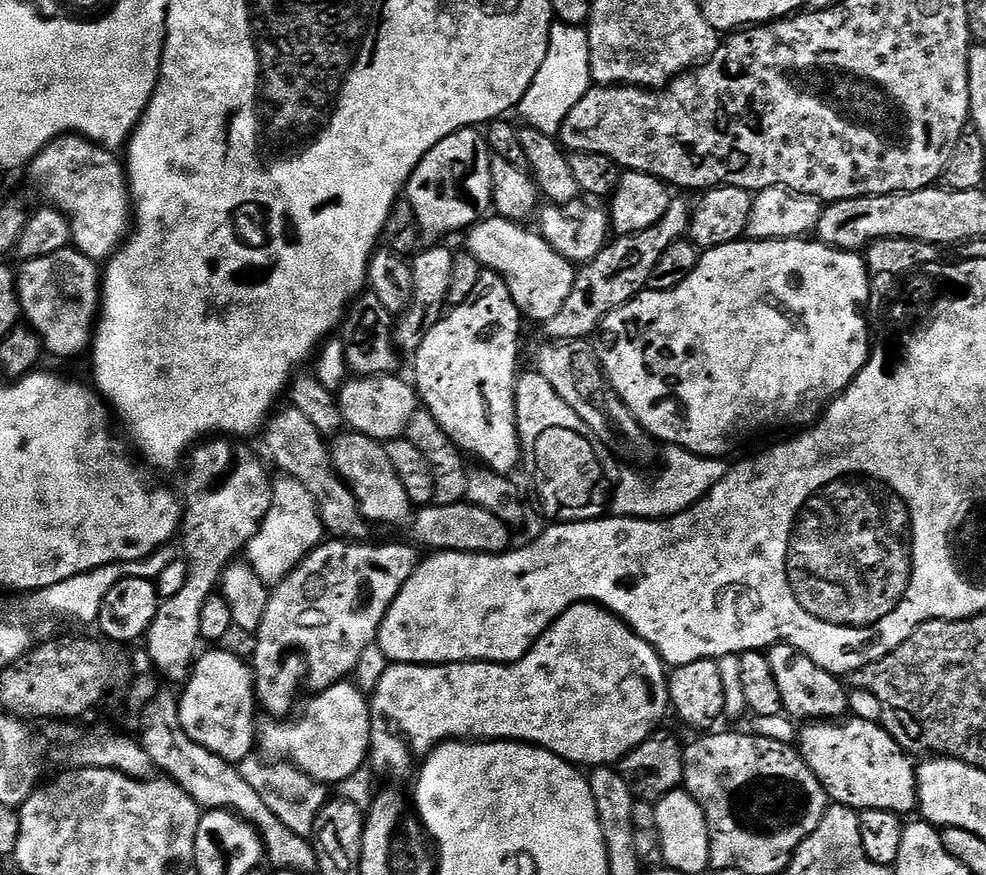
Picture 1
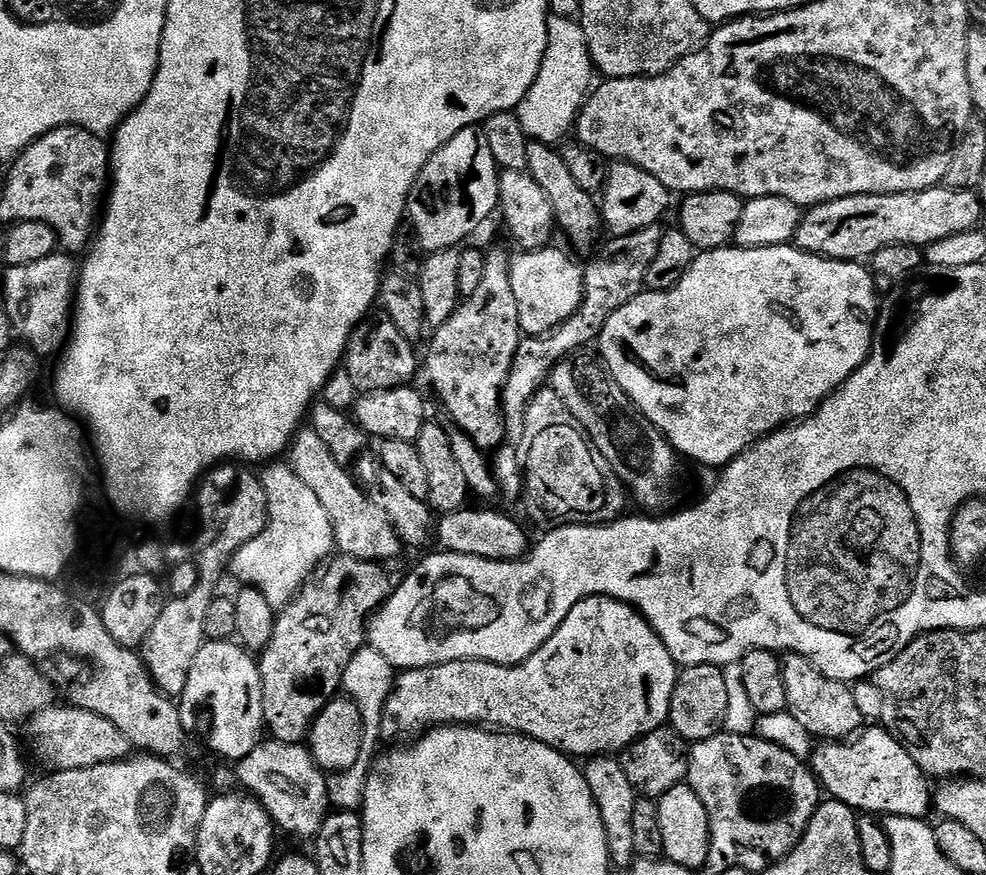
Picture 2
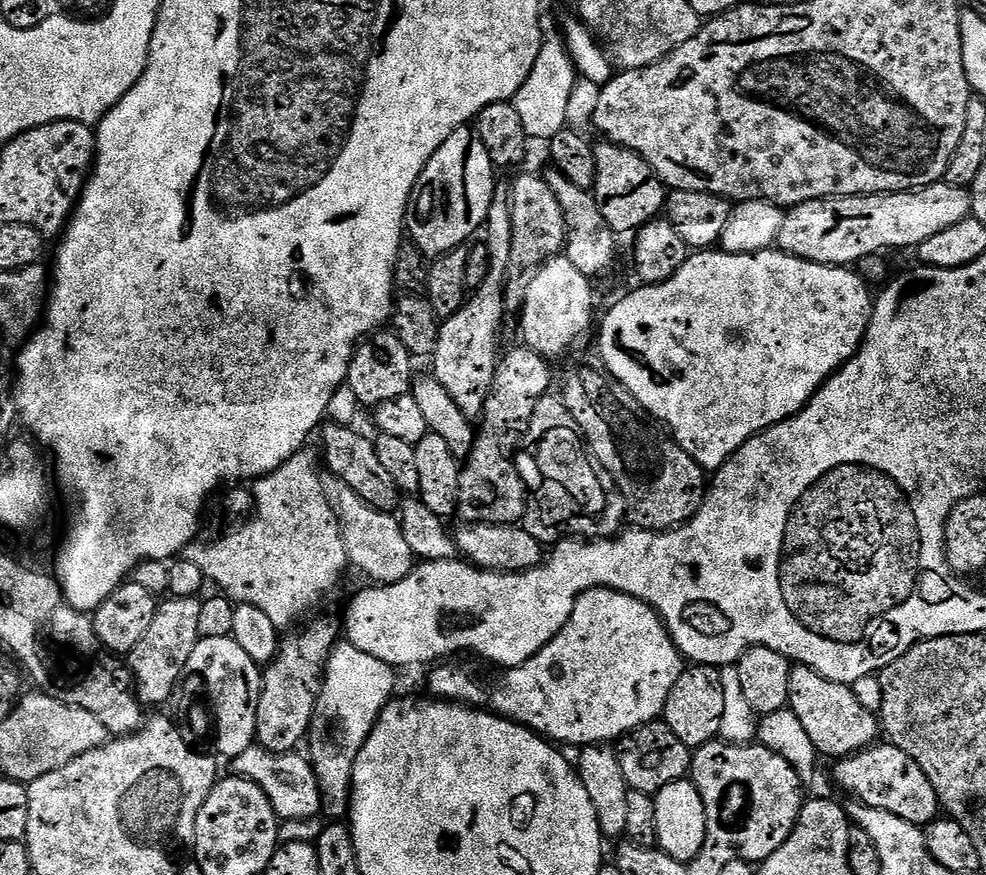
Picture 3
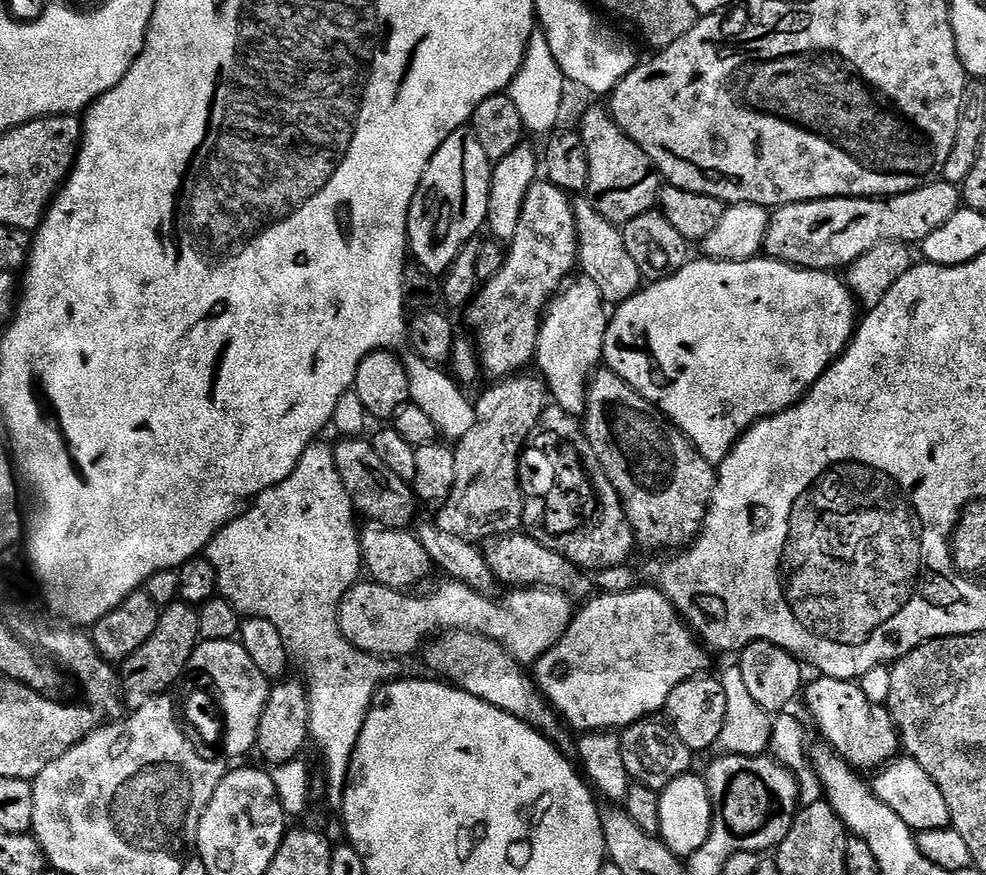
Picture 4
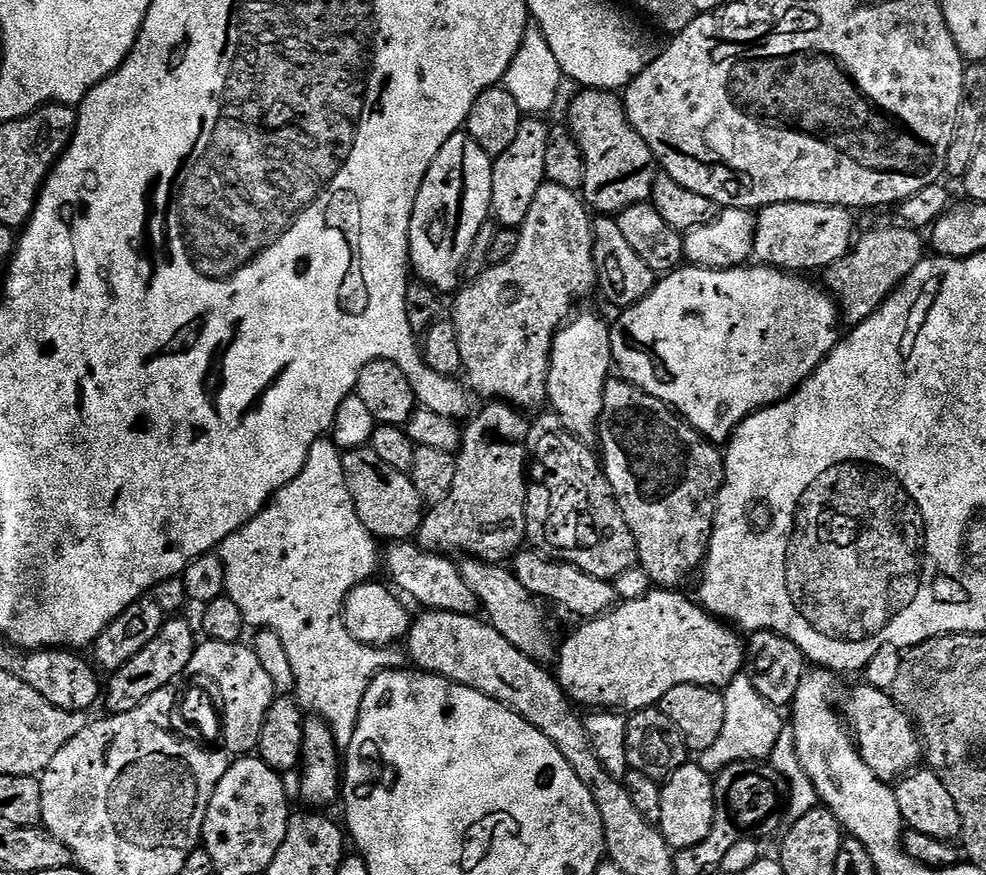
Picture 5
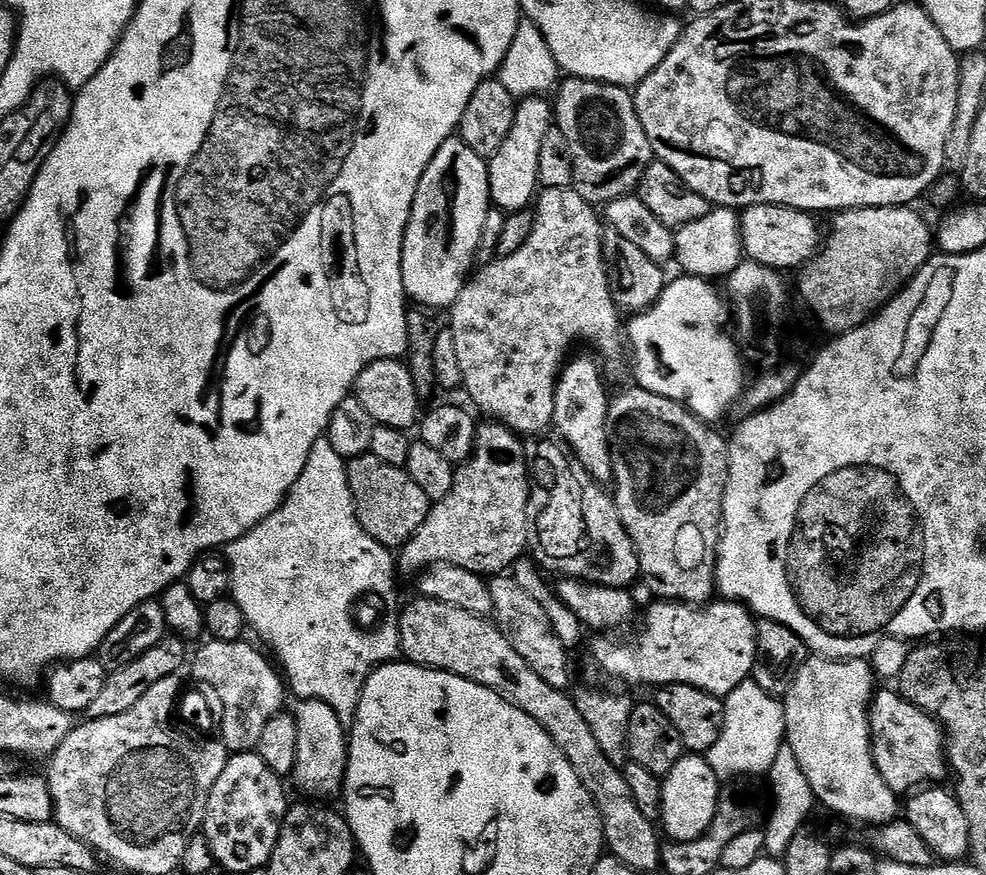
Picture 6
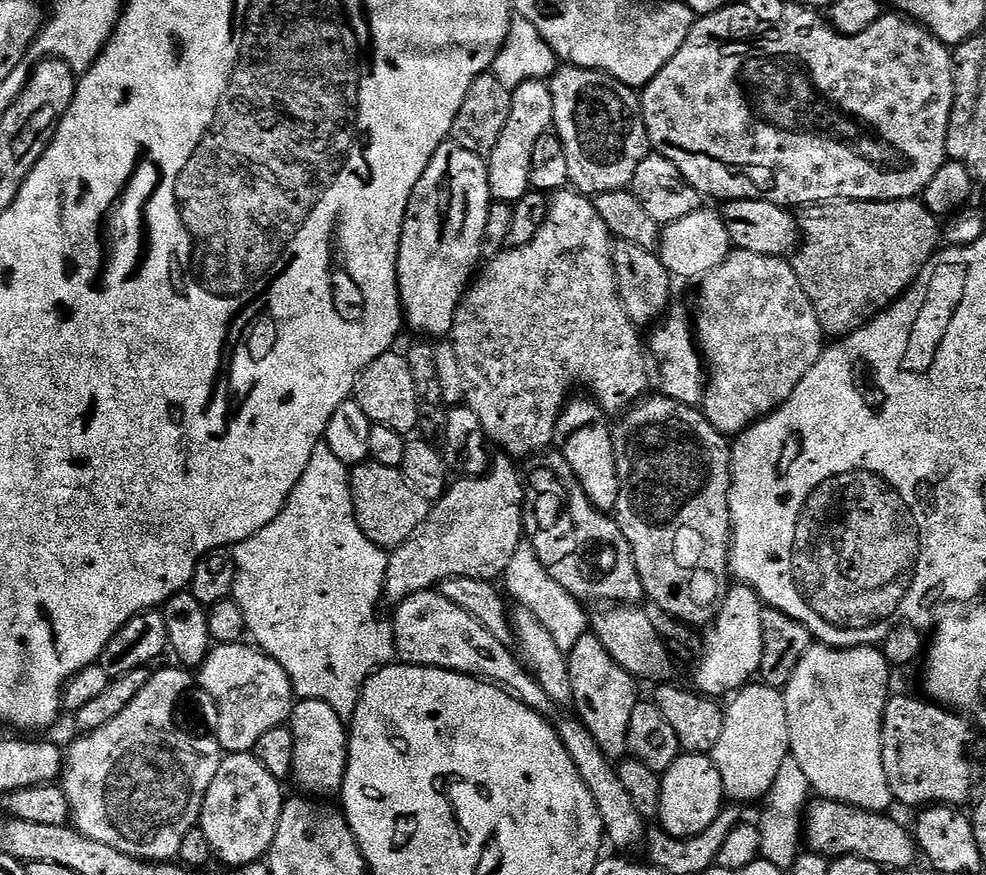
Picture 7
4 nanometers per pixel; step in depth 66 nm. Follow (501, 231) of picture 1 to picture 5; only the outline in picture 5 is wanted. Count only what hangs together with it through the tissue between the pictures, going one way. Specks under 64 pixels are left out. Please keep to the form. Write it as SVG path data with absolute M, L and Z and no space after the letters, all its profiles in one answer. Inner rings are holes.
M592 312L573 315L552 339L552 357L548 367L548 399L551 411L571 435L585 442L595 441L604 407L602 398L613 371L612 329L609 321Z

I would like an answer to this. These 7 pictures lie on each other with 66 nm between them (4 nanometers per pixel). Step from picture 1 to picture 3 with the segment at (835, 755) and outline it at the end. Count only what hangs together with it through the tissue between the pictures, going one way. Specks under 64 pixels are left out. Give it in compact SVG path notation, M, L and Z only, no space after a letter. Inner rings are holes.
M877 742L852 756L837 759L835 764L837 782L859 803L898 814L898 818L921 826L931 824L941 815L940 799L934 786L930 786L930 778L922 774L922 766L890 742Z

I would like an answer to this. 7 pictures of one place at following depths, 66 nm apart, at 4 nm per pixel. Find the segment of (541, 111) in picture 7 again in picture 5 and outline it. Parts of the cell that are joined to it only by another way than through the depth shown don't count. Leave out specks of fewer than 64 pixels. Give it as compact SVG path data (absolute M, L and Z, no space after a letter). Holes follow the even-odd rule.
M540 118L521 119L518 134L514 142L500 156L492 161L492 210L491 219L500 228L519 229L526 214L530 214L530 205L534 203L534 194L546 183L546 138L549 125Z

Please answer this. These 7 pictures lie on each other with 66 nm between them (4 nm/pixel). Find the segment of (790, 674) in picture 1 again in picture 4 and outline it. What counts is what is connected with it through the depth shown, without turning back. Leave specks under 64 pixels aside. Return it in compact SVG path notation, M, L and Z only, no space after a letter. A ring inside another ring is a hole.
M817 675L815 679L813 684L811 681L803 689L802 700L808 703L808 712L820 731L819 739L823 743L833 748L856 770L879 770L897 759L902 748L900 731L894 726L894 718L888 713L885 705L870 702L870 698L862 694L859 683L851 680L839 680L822 675Z

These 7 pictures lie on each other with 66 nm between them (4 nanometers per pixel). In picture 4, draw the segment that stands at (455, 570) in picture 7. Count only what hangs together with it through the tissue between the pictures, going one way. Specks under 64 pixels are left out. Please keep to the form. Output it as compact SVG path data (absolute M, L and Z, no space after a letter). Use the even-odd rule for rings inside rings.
M517 374L497 379L481 394L480 400L475 401L474 427L454 448L454 490L446 506L438 510L438 523L442 530L446 530L446 534L458 534L473 542L487 542L497 536L509 536L511 532L521 531L526 488L523 483L520 485L520 455L523 454L524 448L526 452L526 445L532 433L536 431L540 416L550 404L548 385L539 375L528 375Z

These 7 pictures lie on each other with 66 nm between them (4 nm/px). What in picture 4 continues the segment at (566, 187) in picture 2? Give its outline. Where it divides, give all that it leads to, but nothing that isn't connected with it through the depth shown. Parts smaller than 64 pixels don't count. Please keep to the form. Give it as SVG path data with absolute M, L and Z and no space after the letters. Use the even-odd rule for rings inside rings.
M580 198L572 205L576 219L576 233L578 234L578 268L583 275L598 286L605 302L612 306L619 306L629 300L642 287L642 277L634 258L626 250L624 233L617 225L612 224L598 210L594 210L592 201Z

